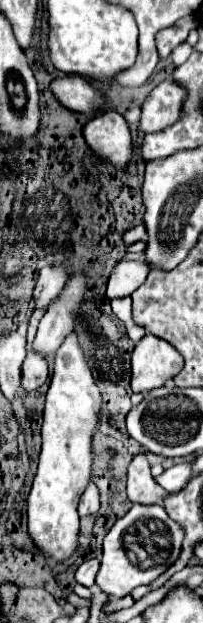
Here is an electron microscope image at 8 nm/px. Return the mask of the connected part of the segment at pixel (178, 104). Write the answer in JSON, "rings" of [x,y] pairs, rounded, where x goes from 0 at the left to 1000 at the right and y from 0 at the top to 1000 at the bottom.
{"rings":[[[813,127],[783,133],[744,152],[704,165],[695,181],[695,210],[714,213],[793,213],[803,207],[872,197],[901,185],[901,169],[921,159],[921,146],[852,127]]]}

